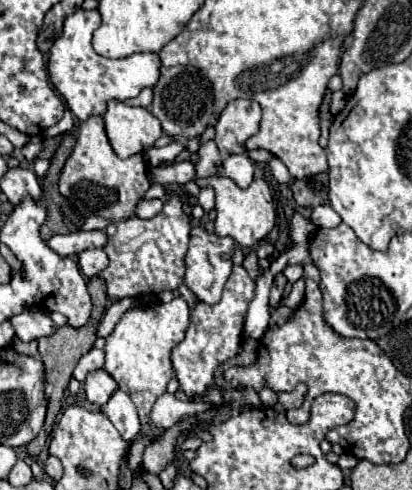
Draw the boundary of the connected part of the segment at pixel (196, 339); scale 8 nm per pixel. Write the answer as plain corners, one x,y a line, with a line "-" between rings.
233,266
221,300
217,304
197,302
195,308
191,310
191,326
187,330
187,336
171,352
171,364
179,380
179,390
187,398
205,396
207,390
221,390
215,384
215,370
223,362
235,358
241,352
243,342
241,334
245,326
247,306
253,300
253,296
255,296
255,280
247,274
243,266

